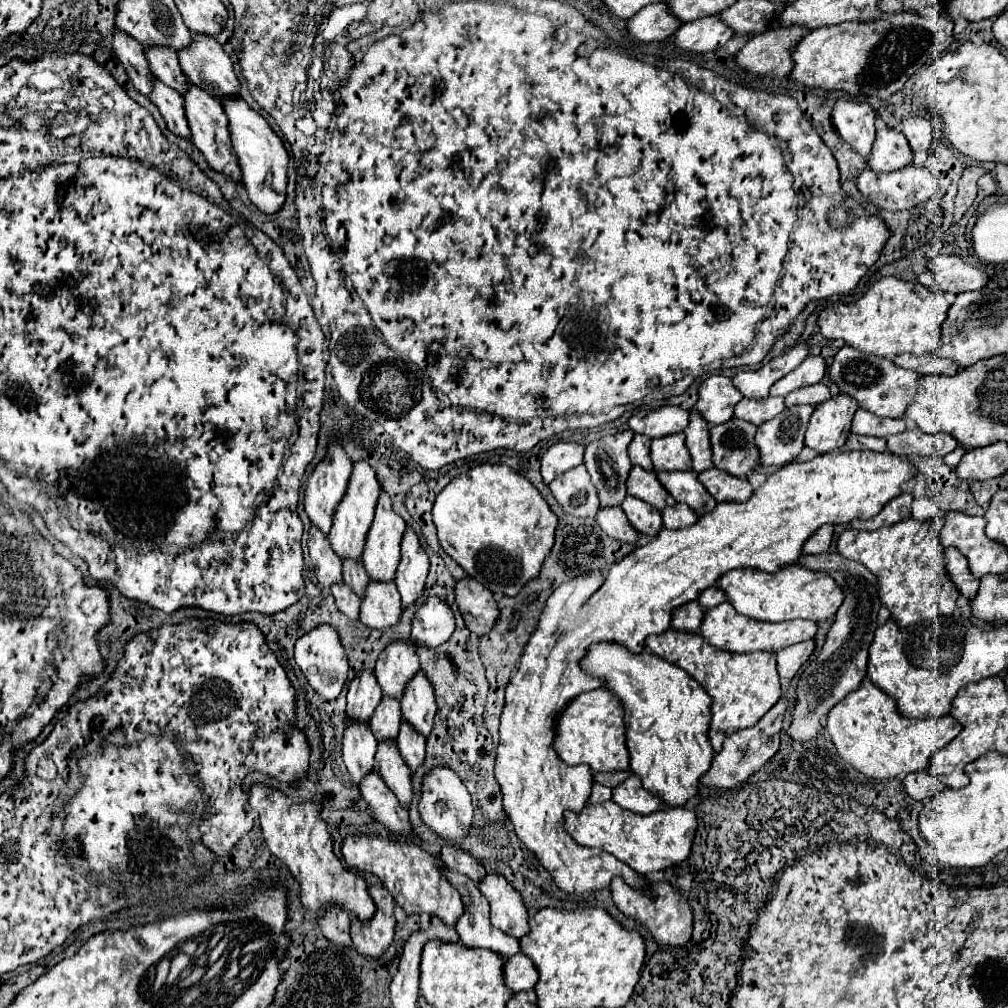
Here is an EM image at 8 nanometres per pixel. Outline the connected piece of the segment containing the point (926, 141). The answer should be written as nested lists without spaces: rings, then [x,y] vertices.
[[[910,116],[902,120],[902,134],[908,138],[908,144],[914,152],[928,150],[932,144],[932,124],[922,116]]]

